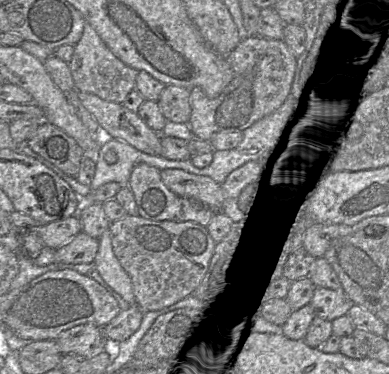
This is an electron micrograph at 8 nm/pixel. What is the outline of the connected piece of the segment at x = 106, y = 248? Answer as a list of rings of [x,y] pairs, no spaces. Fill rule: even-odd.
[[[109,230],[99,238],[99,249],[94,264],[104,281],[126,302],[135,305],[132,281],[113,252]]]

